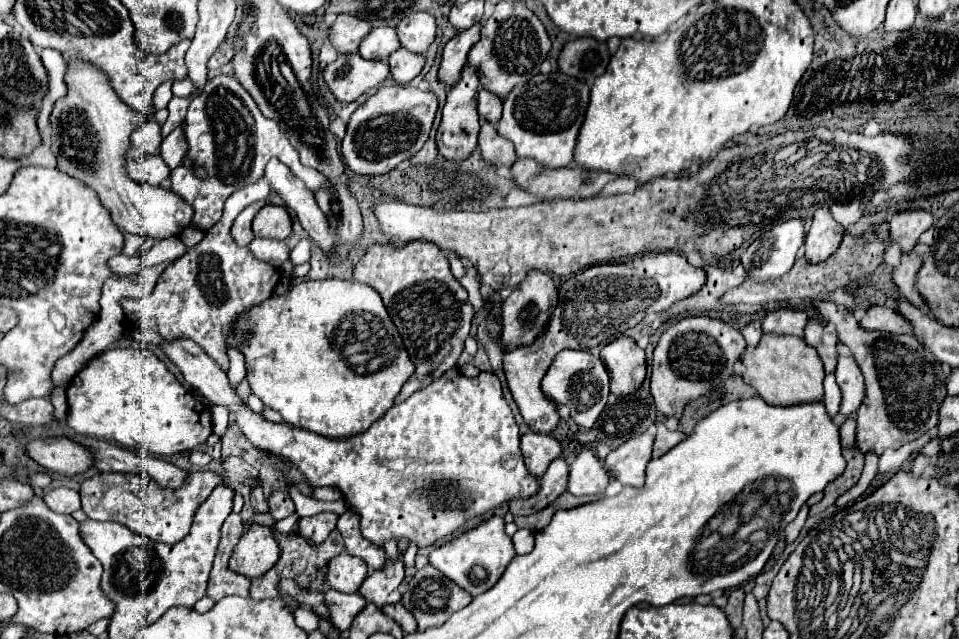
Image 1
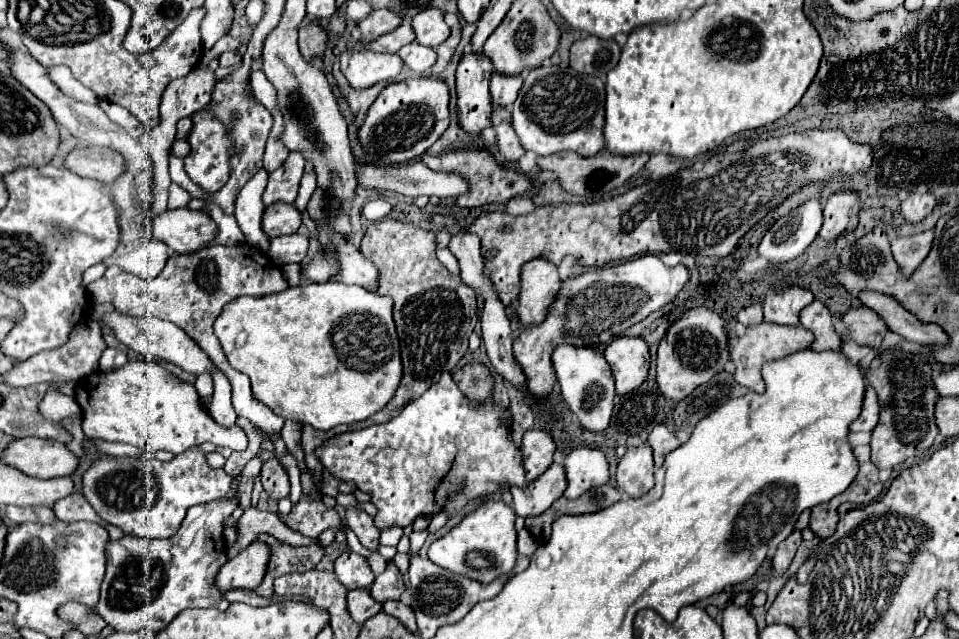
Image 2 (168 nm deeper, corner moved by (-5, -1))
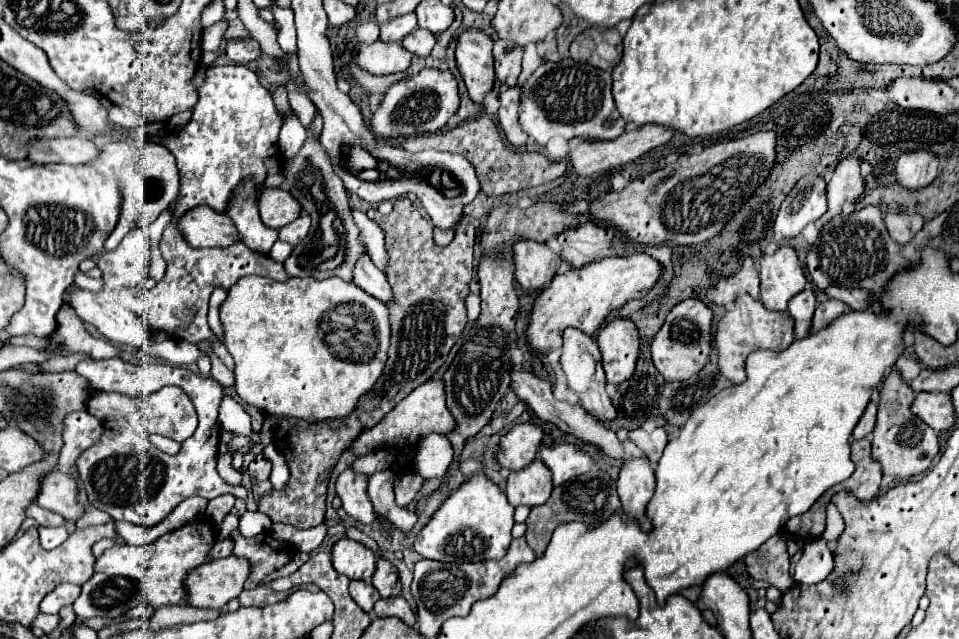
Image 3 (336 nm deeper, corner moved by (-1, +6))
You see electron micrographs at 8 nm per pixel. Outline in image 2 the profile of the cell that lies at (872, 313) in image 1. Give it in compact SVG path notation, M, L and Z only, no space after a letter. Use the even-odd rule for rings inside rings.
M857 307L849 309L841 321L847 325L849 335L859 343L859 345L869 345L869 347L879 347L883 337L887 335L889 327L885 321L873 313L869 307Z

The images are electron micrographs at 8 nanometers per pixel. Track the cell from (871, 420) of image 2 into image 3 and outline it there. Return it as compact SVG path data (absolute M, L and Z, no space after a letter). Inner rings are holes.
M871 402L871 404L867 406L865 414L861 416L859 424L857 424L855 430L853 430L853 440L861 440L861 438L865 438L867 434L871 434L873 428L875 428L875 418L877 418L877 406Z

